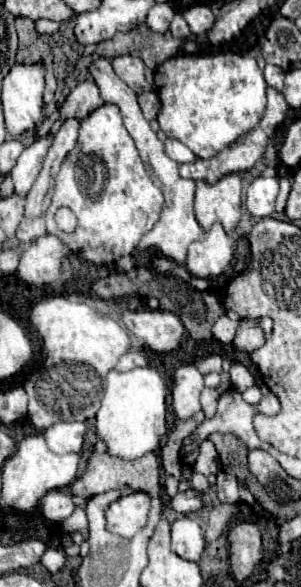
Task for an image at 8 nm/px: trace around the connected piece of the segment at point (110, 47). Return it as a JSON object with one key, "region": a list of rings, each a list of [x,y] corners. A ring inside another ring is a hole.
{"region":[[[138,26],[130,32],[118,32],[114,38],[104,40],[98,44],[96,54],[106,58],[116,58],[122,54],[138,56],[146,62],[150,70],[160,66],[170,56],[178,54],[182,40],[174,38],[170,32],[166,34],[154,34],[146,26]]]}

